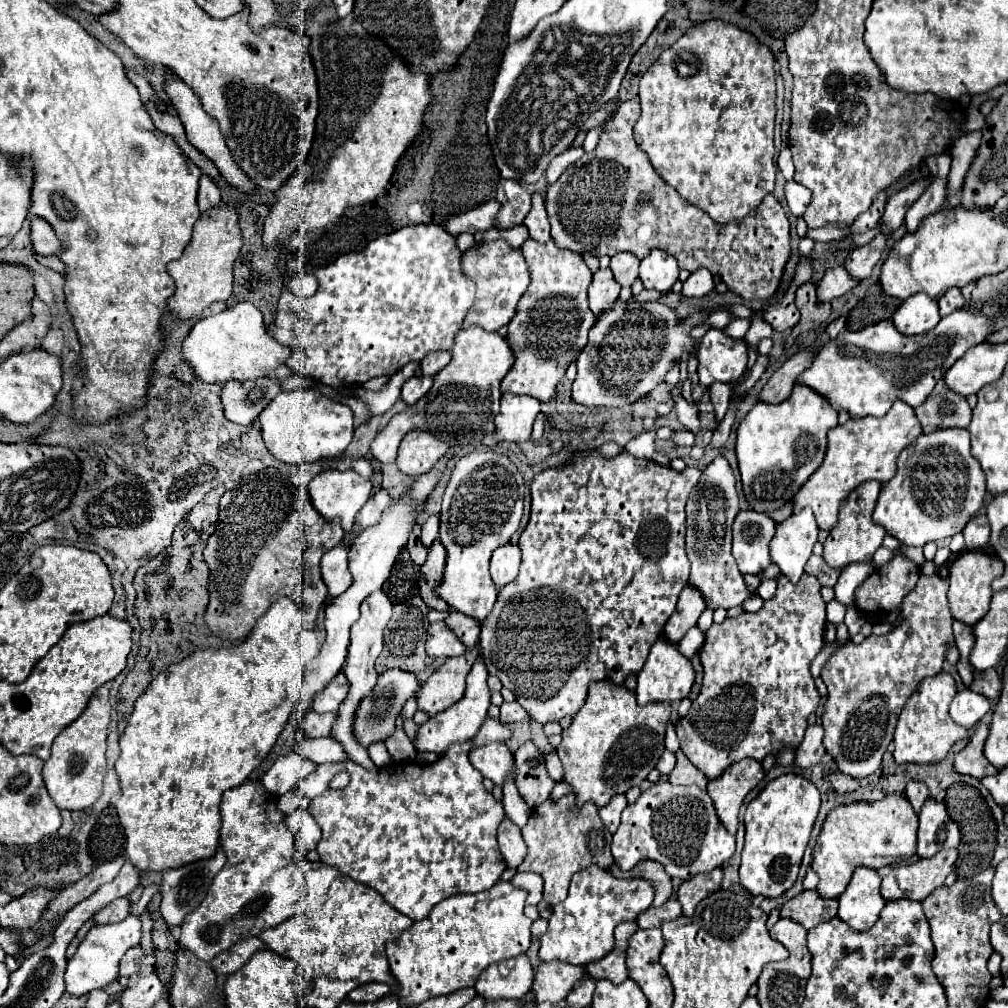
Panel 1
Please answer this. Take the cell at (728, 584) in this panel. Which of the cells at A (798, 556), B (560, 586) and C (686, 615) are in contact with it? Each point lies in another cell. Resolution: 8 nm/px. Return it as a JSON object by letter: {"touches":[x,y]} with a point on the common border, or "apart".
{"A":"apart","B":{"touches":[685,529]},"C":{"touches":[700,593]}}

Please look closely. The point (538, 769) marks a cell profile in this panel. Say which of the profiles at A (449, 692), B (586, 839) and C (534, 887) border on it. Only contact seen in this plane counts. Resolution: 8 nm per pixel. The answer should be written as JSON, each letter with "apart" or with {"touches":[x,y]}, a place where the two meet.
{"A":"apart","B":{"touches":[540,804]},"C":"apart"}

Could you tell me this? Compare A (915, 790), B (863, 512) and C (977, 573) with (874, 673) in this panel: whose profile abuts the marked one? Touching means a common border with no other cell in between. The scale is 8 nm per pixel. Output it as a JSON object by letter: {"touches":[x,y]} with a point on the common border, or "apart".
{"A":"apart","B":"apart","C":{"touches":[948,598]}}

